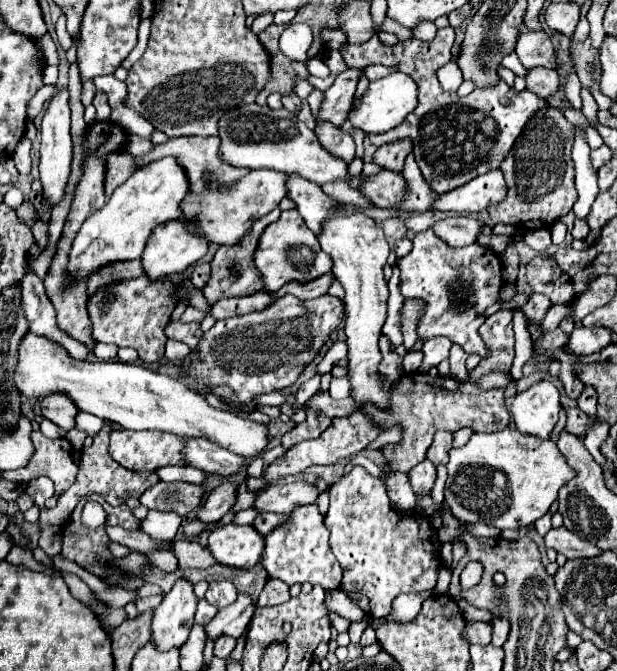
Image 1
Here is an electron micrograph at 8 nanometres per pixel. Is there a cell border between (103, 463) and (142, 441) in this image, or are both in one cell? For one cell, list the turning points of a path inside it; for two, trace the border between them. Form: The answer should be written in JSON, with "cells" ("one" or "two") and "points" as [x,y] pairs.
{"cells":"two","points":[[112,430],[109,434],[108,445],[111,458],[114,458],[123,468],[128,468],[133,472],[156,472]]}

